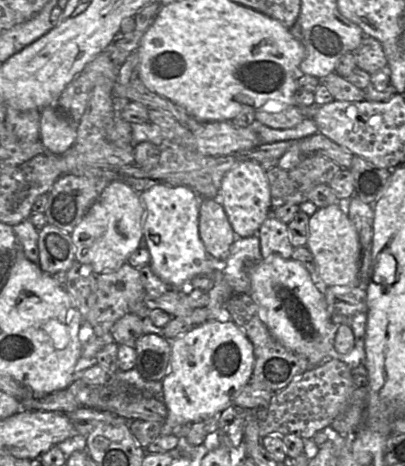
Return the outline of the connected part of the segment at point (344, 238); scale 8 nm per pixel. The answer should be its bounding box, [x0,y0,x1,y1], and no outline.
[305,203,361,288]

